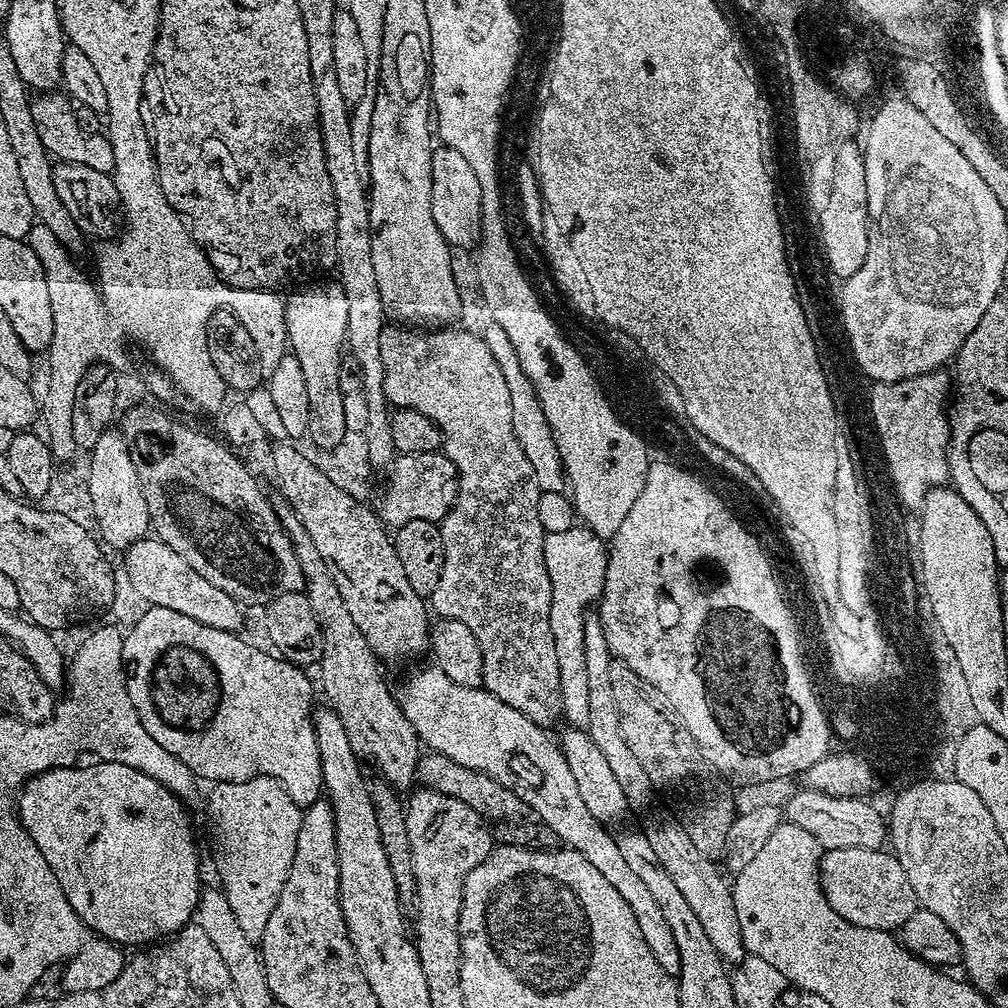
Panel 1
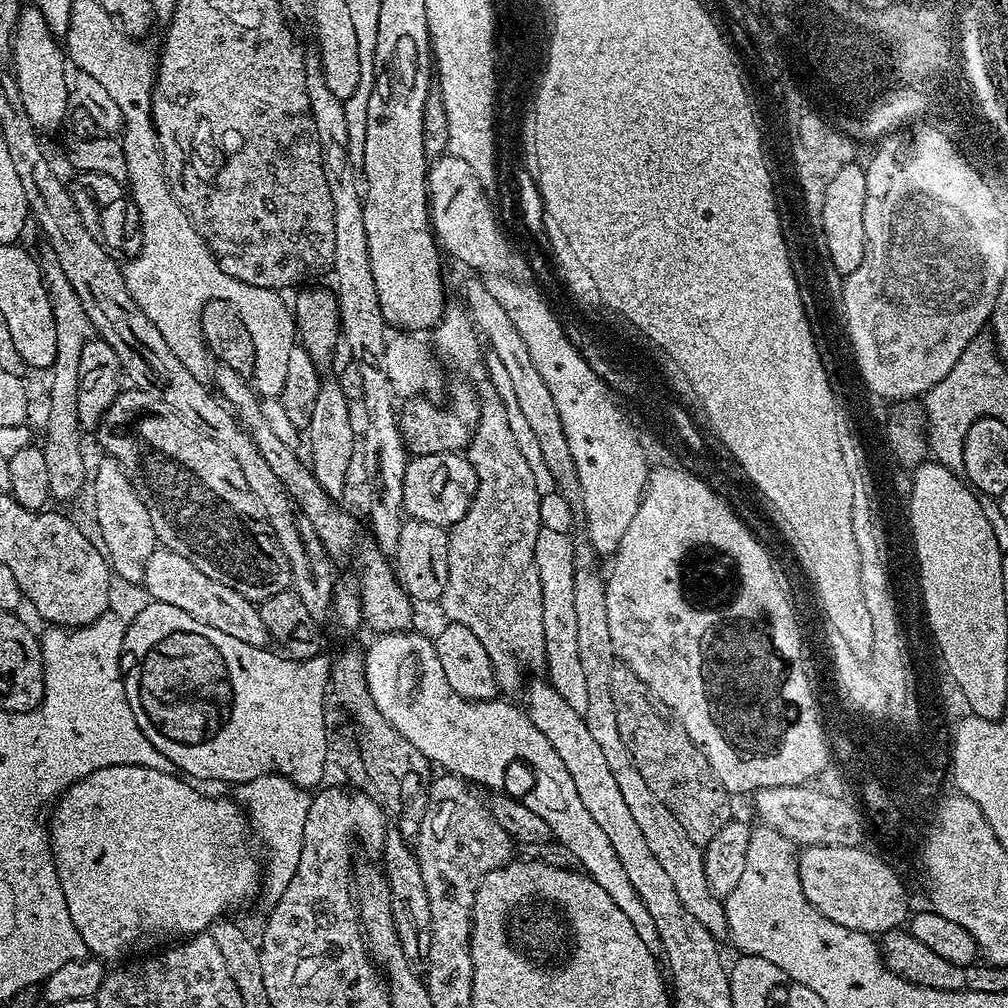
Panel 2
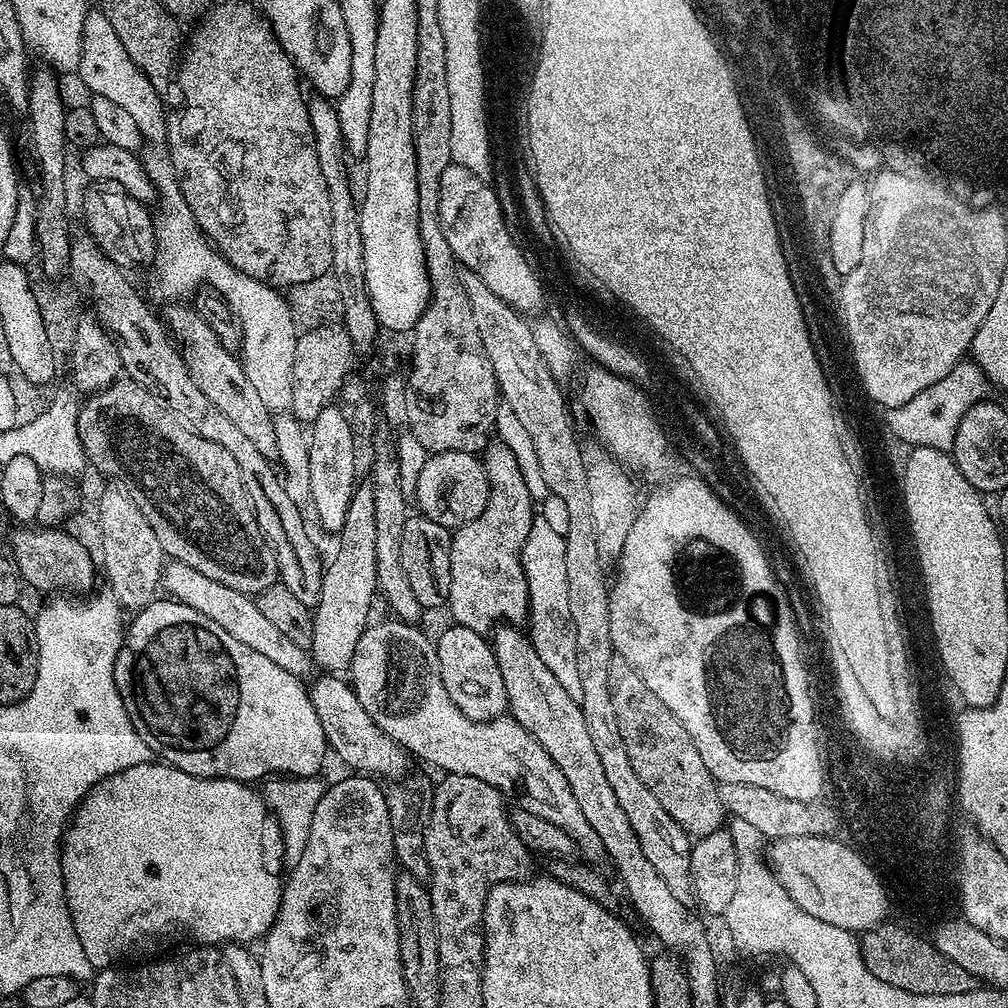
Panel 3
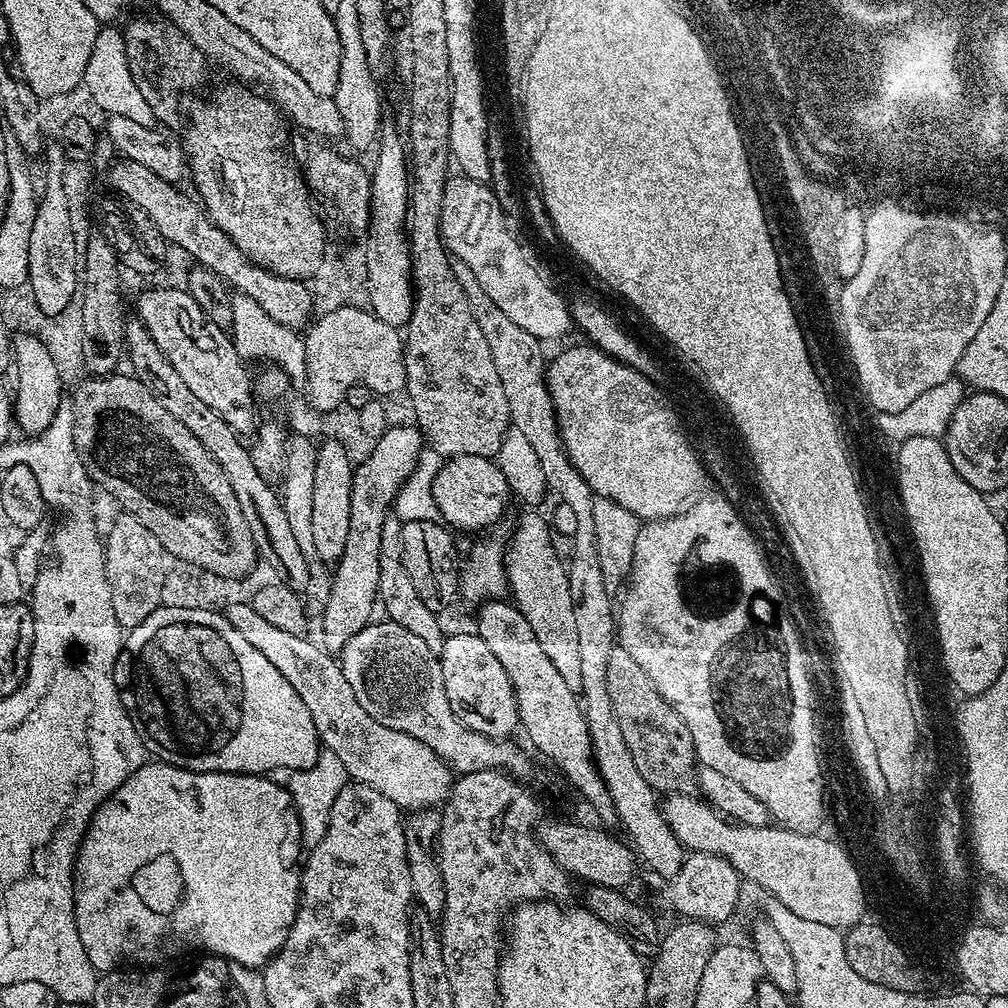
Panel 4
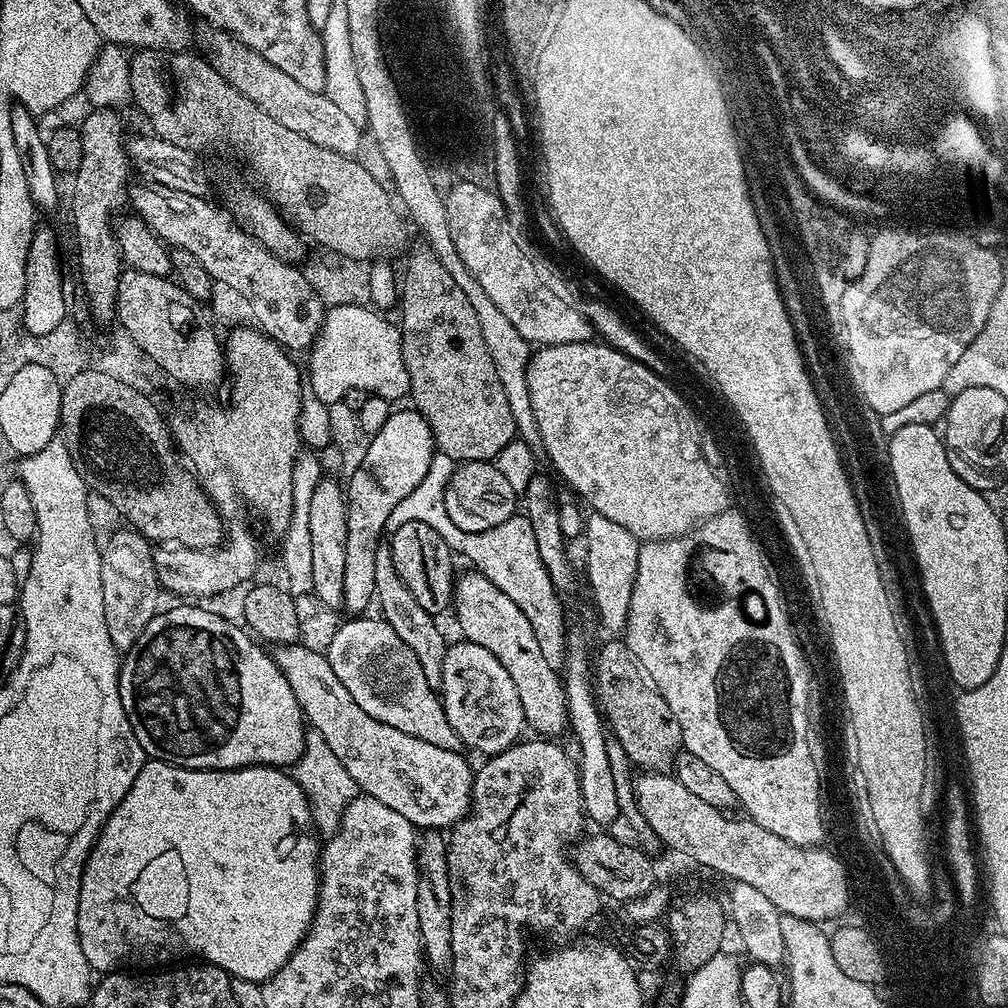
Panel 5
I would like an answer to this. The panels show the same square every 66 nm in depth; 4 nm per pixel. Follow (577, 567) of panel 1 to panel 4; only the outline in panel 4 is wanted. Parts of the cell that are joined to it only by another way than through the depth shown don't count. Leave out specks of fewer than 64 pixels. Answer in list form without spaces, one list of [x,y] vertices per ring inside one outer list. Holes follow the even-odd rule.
[[[524,516],[516,524],[512,532],[512,545],[509,543],[504,558],[504,569],[508,575],[508,590],[517,610],[524,615],[526,622],[530,622],[530,630],[534,630],[534,638],[538,638],[542,651],[546,653],[550,662],[562,674],[562,679],[570,690],[579,693],[582,686],[582,669],[580,655],[578,655],[578,629],[574,622],[574,606],[570,602],[570,586],[568,585],[568,569],[565,561],[560,560],[556,548],[552,545],[554,532],[549,521],[540,516]]]

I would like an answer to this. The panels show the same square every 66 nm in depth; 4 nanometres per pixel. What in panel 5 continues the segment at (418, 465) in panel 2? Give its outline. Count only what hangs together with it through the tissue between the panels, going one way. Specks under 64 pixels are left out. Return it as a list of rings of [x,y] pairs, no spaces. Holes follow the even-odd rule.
[[[486,460],[461,463],[444,491],[444,505],[446,514],[450,514],[450,522],[467,532],[489,532],[494,526],[502,526],[502,522],[517,515],[516,500],[518,493],[507,484],[495,463]]]

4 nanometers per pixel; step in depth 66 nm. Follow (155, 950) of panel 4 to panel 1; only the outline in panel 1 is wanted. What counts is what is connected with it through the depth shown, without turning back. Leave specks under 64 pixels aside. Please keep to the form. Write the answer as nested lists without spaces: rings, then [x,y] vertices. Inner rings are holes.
[[[100,760],[93,763],[86,765],[85,768],[71,766],[48,769],[25,781],[18,793],[18,819],[30,834],[30,838],[34,838],[38,850],[42,850],[42,858],[46,858],[46,866],[54,870],[54,878],[58,878],[58,886],[62,886],[62,894],[66,894],[66,902],[70,902],[74,914],[78,914],[78,918],[86,925],[89,933],[121,946],[129,946],[128,944],[148,946],[153,942],[163,941],[179,932],[195,917],[196,905],[200,902],[202,887],[200,856],[196,853],[196,840],[192,837],[192,820],[184,809],[185,801],[162,783],[155,781],[150,774],[143,773],[142,770],[131,769],[130,766],[124,766],[119,762]]]

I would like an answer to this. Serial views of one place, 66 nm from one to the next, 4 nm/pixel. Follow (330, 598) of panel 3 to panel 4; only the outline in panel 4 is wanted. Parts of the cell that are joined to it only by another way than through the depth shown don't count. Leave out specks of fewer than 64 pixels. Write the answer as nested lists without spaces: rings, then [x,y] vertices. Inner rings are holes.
[[[393,423],[389,426],[386,431],[382,434],[382,438],[378,438],[372,445],[372,453],[365,458],[364,461],[357,463],[355,465],[355,472],[353,474],[353,488],[350,490],[350,530],[347,533],[346,546],[342,550],[340,559],[334,564],[334,569],[336,573],[332,576],[332,585],[328,588],[328,601],[324,604],[324,640],[322,639],[322,644],[327,651],[333,654],[339,654],[341,650],[346,646],[346,642],[354,634],[358,634],[358,630],[362,630],[368,624],[373,623],[374,616],[372,616],[372,611],[377,611],[378,608],[378,554],[382,550],[382,522],[386,522],[386,518],[390,515],[390,509],[395,505],[396,497],[400,494],[400,488],[406,482],[406,478],[414,470],[416,465],[416,459],[419,458],[422,451],[422,437],[419,428],[413,426],[411,423],[408,424],[396,424]]]

